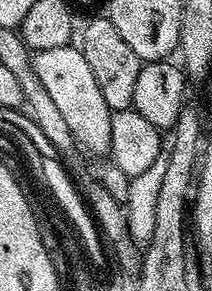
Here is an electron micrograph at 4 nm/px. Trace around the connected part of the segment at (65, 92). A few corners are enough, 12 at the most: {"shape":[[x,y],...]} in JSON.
{"shape":[[75,44],[33,52],[77,145],[107,154],[114,111]]}

